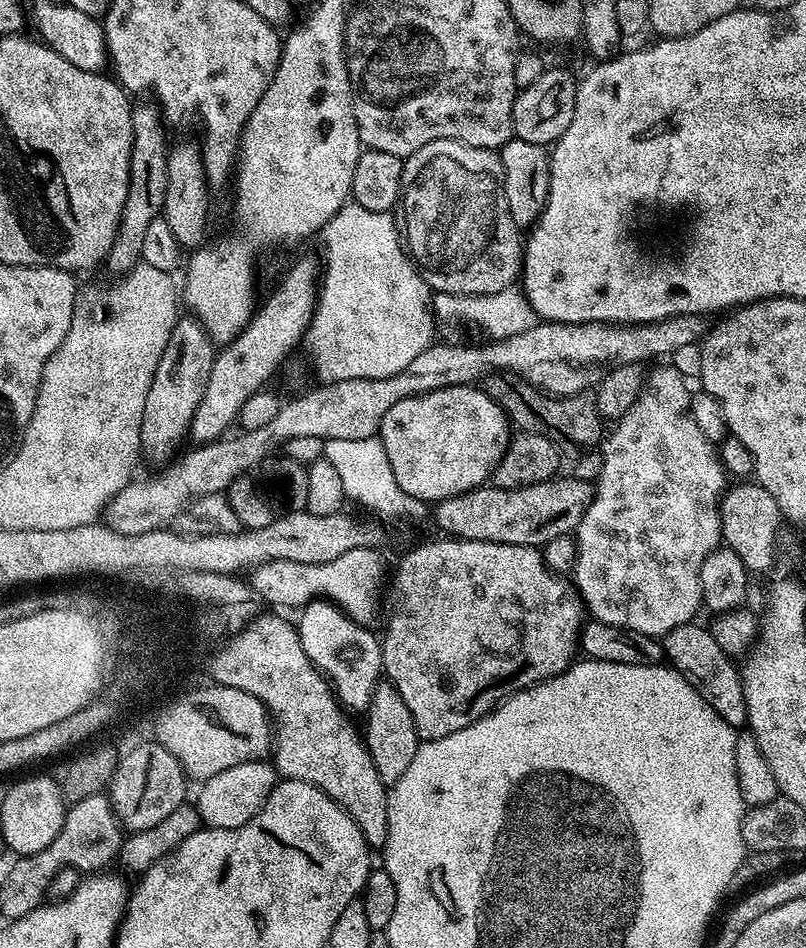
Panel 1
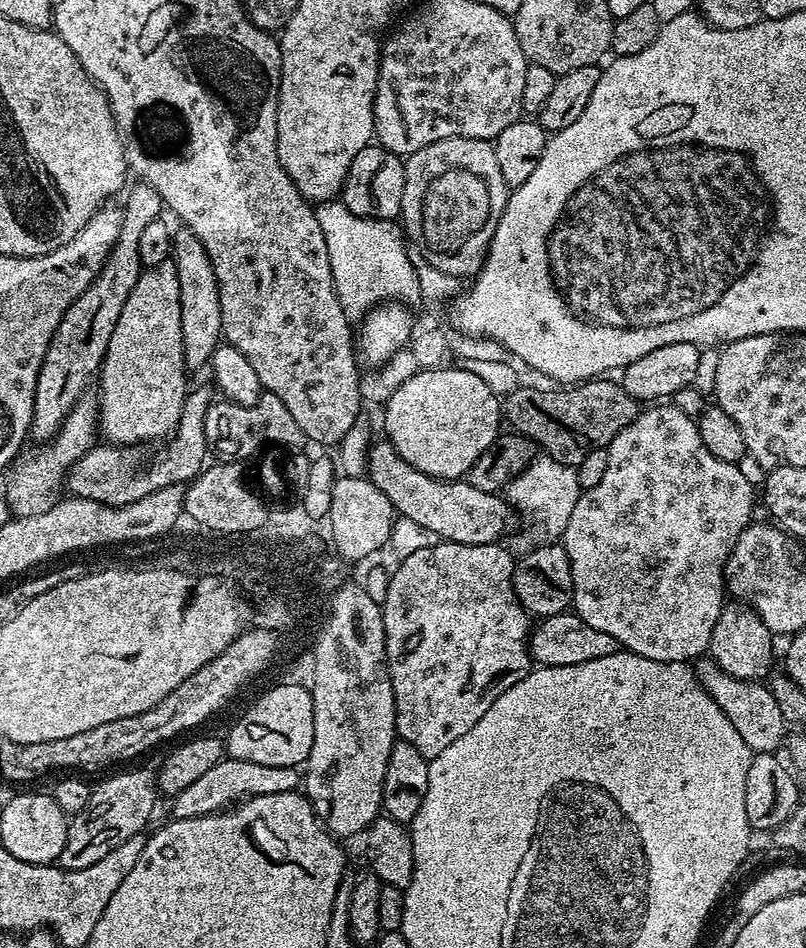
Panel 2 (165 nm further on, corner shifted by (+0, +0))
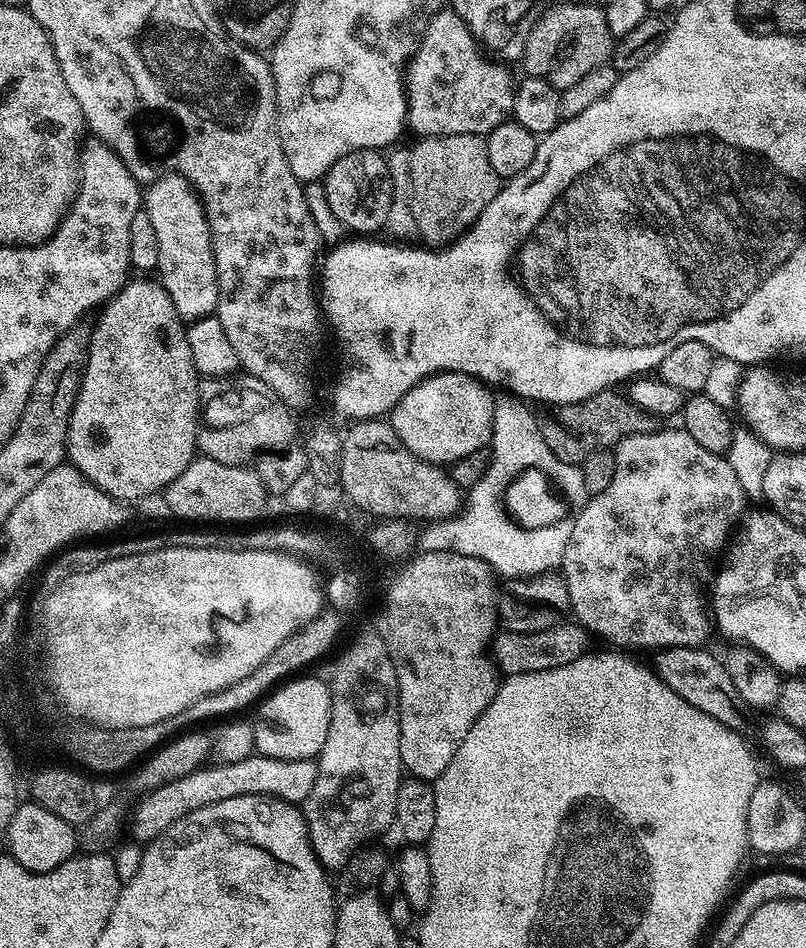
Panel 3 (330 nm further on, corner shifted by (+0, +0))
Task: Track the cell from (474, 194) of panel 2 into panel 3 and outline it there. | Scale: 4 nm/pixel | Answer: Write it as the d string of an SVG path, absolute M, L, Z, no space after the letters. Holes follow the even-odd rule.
M450 134L449 136L426 136L417 139L416 145L411 145L410 178L414 181L414 222L418 222L419 239L428 246L447 246L461 236L475 220L494 202L500 193L502 181L490 166L490 157L486 154L486 139L474 134Z

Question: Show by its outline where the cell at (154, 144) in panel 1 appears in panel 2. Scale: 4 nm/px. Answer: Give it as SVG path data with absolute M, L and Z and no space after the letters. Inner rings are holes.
M136 182L133 185L127 189L129 192L122 203L123 216L118 238L102 270L92 279L92 284L86 286L84 293L68 307L62 322L58 322L58 330L54 330L54 338L50 338L50 346L38 370L38 382L34 390L30 436L32 440L40 440L36 442L51 440L72 409L81 403L80 394L99 373L110 334L114 334L114 326L118 322L118 314L122 314L122 306L126 306L126 298L130 298L130 290L134 290L134 282L138 282L140 277L142 265L138 258L138 241L146 226L161 217L162 205L158 192L148 184Z

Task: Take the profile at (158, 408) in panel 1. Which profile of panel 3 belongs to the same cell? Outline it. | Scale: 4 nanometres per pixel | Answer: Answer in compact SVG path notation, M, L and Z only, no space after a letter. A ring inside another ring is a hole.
M163 176L147 185L142 208L150 214L150 223L158 237L158 283L170 294L174 310L188 322L213 315L218 306L220 283L212 249L212 227L196 188L185 176Z

